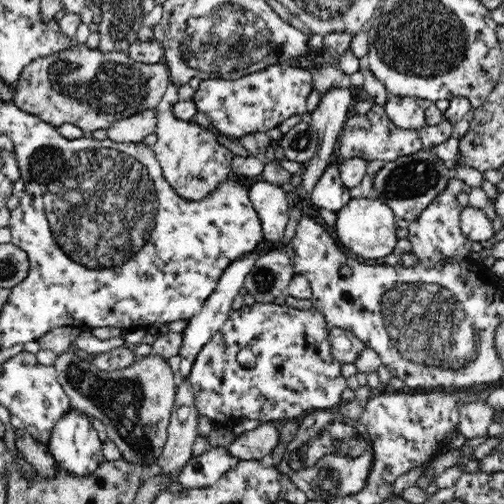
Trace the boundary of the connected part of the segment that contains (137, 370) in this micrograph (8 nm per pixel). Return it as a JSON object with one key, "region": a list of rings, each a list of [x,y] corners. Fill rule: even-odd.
{"region":[[[66,351],[56,357],[53,365],[72,408],[105,424],[107,438],[120,449],[123,460],[153,472],[167,440],[167,426],[179,383],[168,360],[150,354],[139,358],[128,368],[101,371],[82,356]]]}

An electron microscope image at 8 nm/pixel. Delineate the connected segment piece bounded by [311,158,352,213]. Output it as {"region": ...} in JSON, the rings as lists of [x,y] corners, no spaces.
{"region":[[[332,160],[320,175],[313,188],[311,200],[318,208],[337,213],[352,198],[351,189],[341,179],[340,161]]]}

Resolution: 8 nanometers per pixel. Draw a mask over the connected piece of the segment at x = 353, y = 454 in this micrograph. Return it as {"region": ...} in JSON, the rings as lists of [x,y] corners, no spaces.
{"region":[[[315,410],[300,419],[296,436],[284,451],[284,457],[276,466],[279,475],[286,475],[302,492],[308,501],[331,502],[336,497],[358,494],[366,488],[370,468],[374,464],[374,451],[370,444],[369,432],[364,424],[358,421],[347,421],[344,412],[336,410]]]}

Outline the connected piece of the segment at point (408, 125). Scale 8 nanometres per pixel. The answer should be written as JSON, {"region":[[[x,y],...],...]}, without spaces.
{"region":[[[388,93],[383,107],[387,118],[399,128],[418,131],[428,126],[426,112],[418,105],[415,98]]]}

